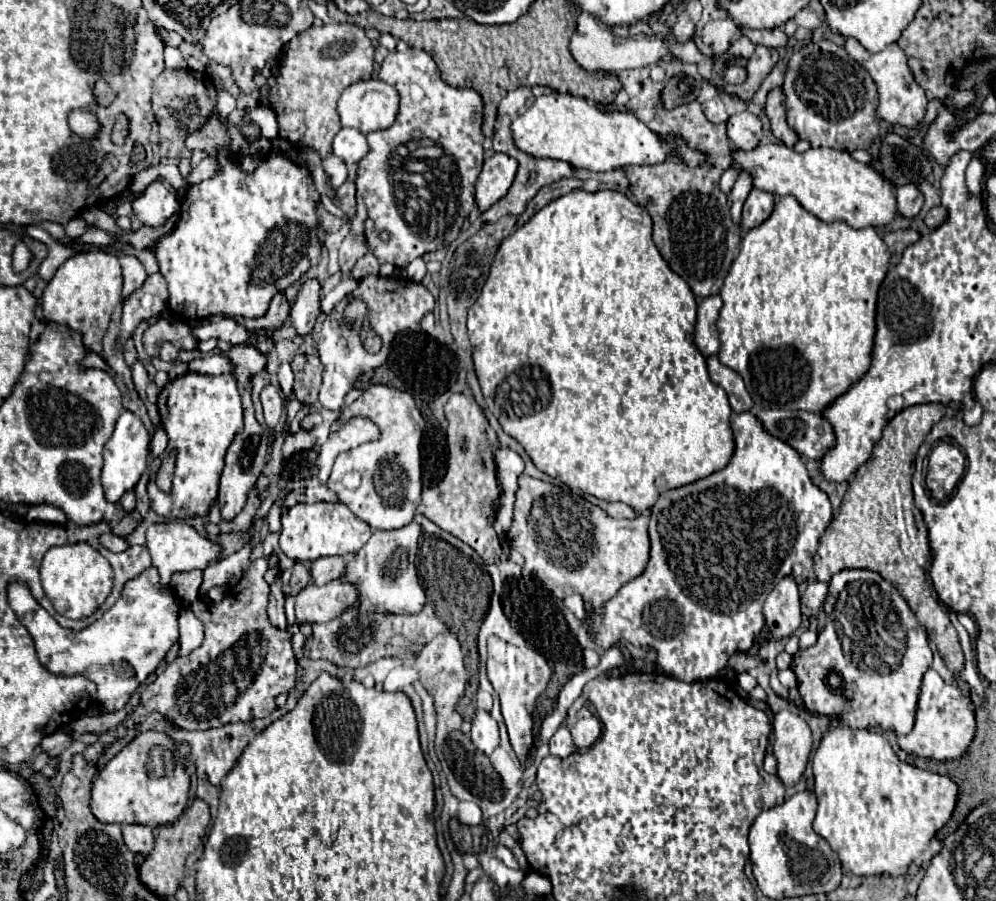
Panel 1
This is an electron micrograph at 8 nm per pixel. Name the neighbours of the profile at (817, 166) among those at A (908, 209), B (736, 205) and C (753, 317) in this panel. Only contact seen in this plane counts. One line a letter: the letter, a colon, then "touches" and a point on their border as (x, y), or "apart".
A: touches (895, 202)
B: touches (749, 175)
C: touches (822, 219)

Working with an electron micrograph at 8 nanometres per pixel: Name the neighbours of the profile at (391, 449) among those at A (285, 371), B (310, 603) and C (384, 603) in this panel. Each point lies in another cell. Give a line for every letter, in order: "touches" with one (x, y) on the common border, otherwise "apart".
A: apart
B: apart
C: touches (393, 529)

